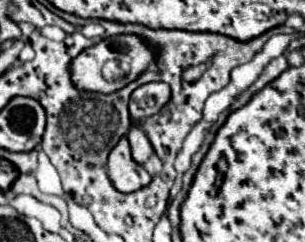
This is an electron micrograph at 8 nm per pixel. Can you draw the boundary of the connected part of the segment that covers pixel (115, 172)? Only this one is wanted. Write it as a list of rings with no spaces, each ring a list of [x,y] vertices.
[[[123,137],[109,153],[109,161],[107,161],[107,173],[111,183],[121,191],[121,193],[133,193],[139,191],[143,187],[147,187],[151,183],[151,175],[141,169],[141,165],[137,165],[131,159],[131,149],[129,149],[129,141],[127,137]]]

